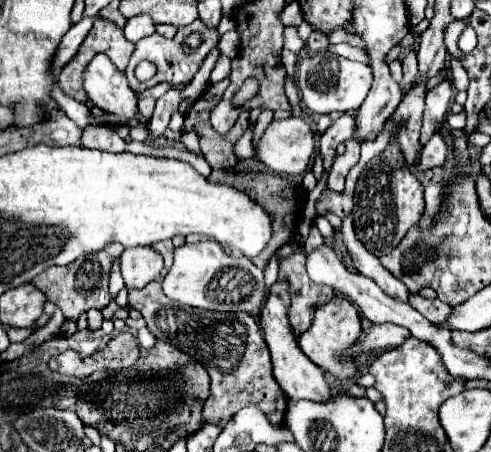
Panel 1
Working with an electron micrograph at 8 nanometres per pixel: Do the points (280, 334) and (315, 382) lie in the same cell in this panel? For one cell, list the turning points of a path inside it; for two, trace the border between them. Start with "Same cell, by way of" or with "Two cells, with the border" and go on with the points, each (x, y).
Same cell, by way of (306, 382)

